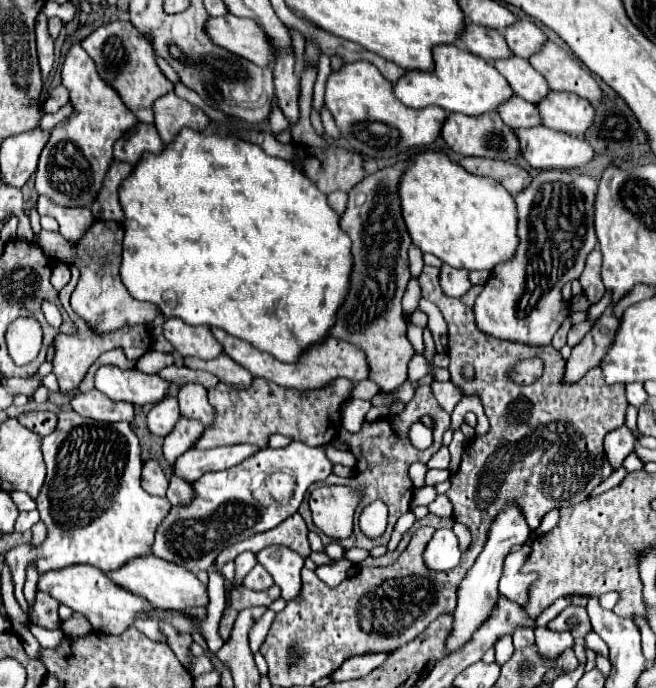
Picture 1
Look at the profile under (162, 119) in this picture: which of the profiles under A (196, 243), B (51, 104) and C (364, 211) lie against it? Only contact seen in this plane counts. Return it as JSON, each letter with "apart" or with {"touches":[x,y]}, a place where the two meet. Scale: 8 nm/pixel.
{"A":{"touches":[189,129]},"B":"apart","C":"apart"}

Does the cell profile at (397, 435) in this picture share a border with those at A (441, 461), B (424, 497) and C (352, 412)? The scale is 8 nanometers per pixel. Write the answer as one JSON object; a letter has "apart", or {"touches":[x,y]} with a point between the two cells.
{"A":{"touches":[433,453]},"B":{"touches":[412,499]},"C":{"touches":[353,432]}}

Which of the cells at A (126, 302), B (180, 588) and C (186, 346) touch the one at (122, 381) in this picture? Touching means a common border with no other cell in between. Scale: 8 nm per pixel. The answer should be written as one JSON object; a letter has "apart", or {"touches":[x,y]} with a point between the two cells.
{"A":"apart","B":"apart","C":"apart"}

